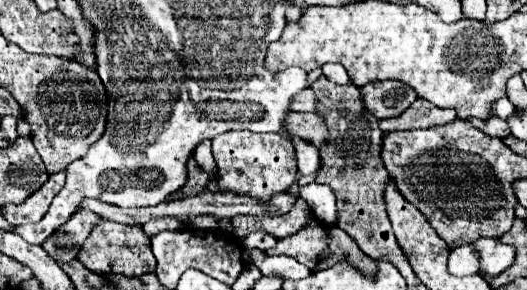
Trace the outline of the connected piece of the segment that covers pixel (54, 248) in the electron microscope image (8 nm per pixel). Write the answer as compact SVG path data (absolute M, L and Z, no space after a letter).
M78 209L78 213L74 213L64 225L60 225L42 243L42 249L58 263L74 261L78 257L78 251L80 251L82 243L90 235L90 229L94 227L96 221L100 221L98 215L94 215L86 209Z

